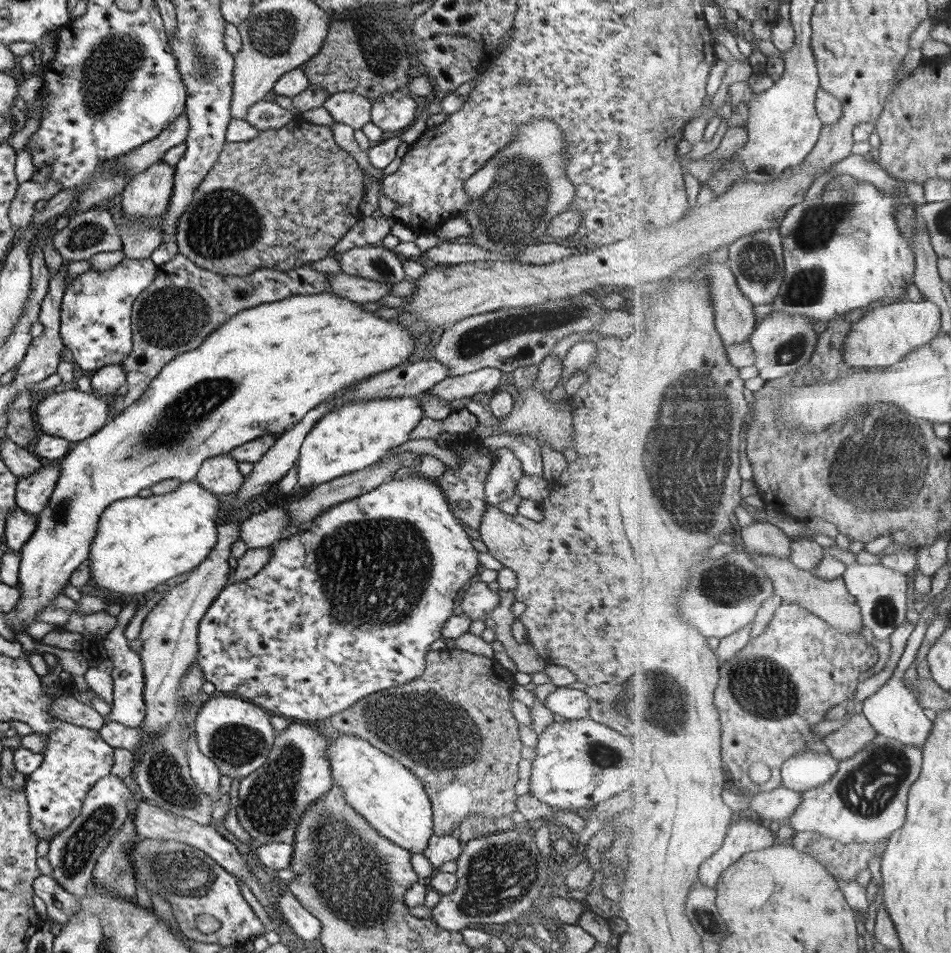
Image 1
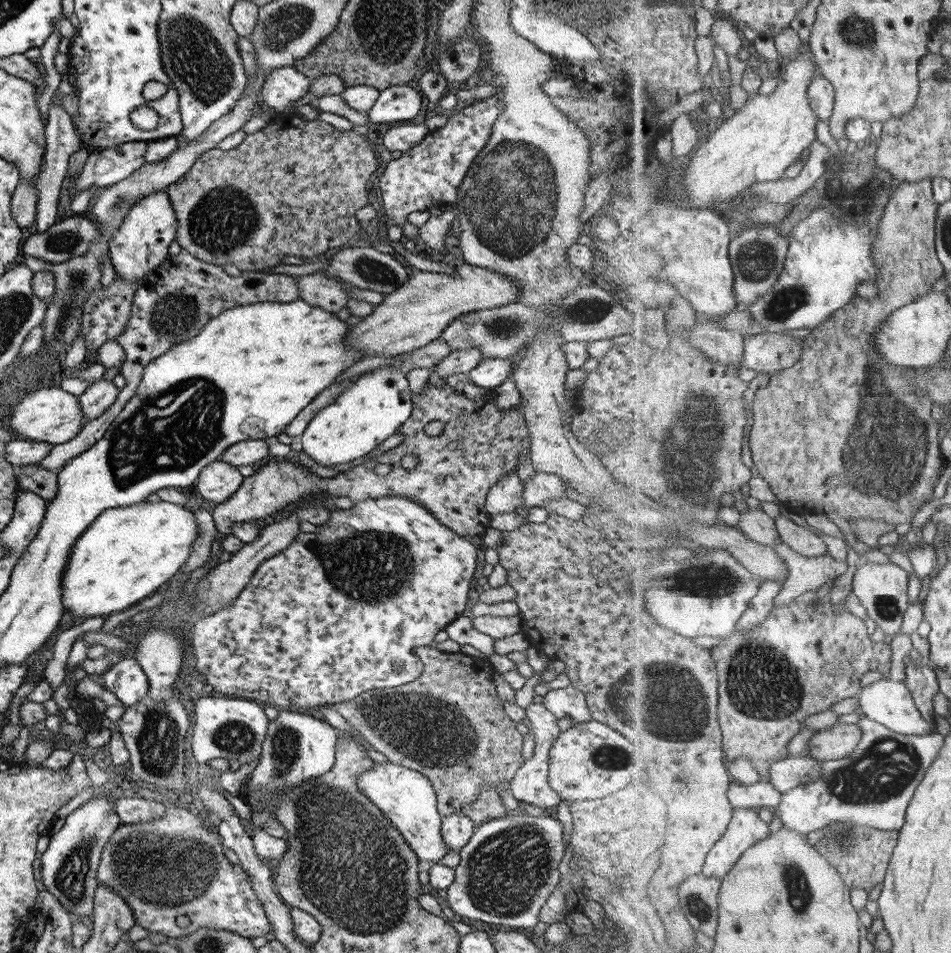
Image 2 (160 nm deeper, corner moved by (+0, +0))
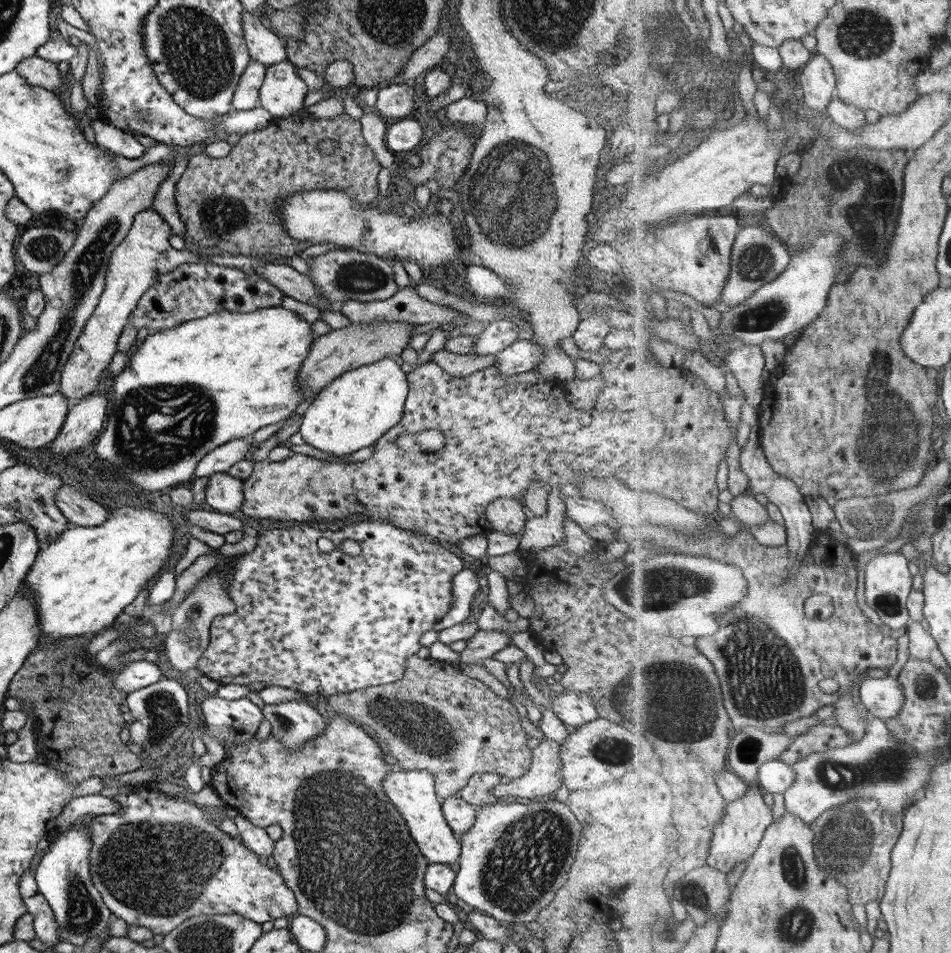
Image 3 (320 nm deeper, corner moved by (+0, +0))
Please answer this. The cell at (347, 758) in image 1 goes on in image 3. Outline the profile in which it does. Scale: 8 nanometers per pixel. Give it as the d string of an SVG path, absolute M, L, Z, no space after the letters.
M400 770L388 772L381 782L385 796L403 817L409 829L411 838L417 846L421 856L428 863L441 863L450 865L458 862L460 843L453 836L454 832L444 819L440 799L434 790L433 776L427 770Z

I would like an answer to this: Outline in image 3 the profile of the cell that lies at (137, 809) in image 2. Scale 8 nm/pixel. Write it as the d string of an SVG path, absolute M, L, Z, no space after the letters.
M98 794L71 797L56 816L55 826L57 831L65 831L85 818L116 813L120 811L120 806L121 804L118 804L112 798Z

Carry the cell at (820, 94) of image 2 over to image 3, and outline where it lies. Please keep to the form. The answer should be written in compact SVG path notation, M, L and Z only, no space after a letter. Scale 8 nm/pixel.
M819 52L805 65L800 84L805 102L815 110L826 112L831 99L837 95L836 72L828 58Z

